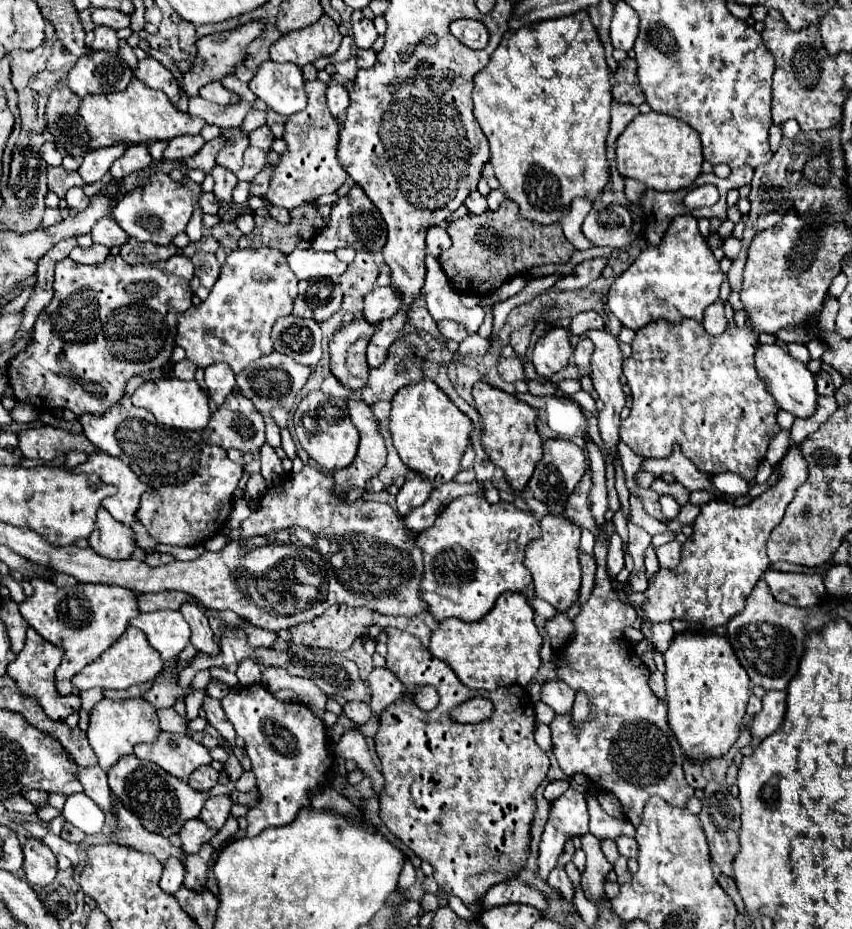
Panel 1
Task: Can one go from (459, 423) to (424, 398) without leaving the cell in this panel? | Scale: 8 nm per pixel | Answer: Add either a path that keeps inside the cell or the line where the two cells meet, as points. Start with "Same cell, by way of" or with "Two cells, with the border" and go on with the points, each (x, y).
Same cell, by way of (438, 416)

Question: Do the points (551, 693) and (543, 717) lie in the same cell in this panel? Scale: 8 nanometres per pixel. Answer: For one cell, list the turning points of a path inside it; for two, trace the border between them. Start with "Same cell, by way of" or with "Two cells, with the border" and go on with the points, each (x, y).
Two cells, with the border (541, 700), (544, 703), (546, 703), (546, 705), (549, 705), (557, 714)

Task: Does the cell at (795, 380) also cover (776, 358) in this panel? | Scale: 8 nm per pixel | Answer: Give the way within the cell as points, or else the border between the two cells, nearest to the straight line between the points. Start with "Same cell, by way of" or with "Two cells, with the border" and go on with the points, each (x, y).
Same cell, by way of (788, 369)

